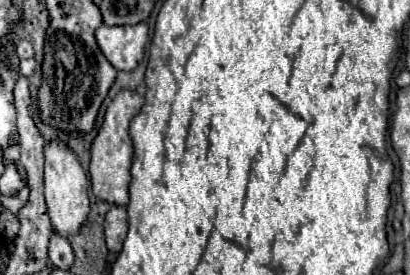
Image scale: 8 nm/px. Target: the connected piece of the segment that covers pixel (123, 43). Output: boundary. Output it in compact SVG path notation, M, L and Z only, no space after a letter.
M145 22L133 27L101 25L95 31L95 37L103 55L117 71L133 71L143 59L145 48L150 41Z

